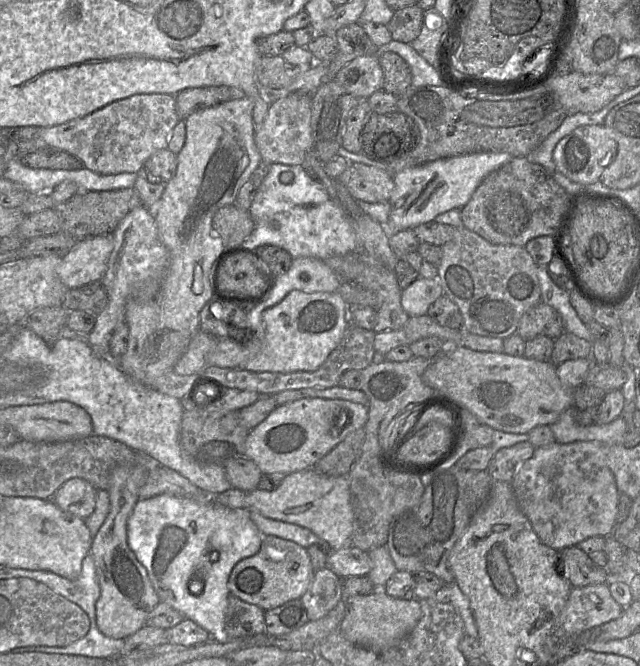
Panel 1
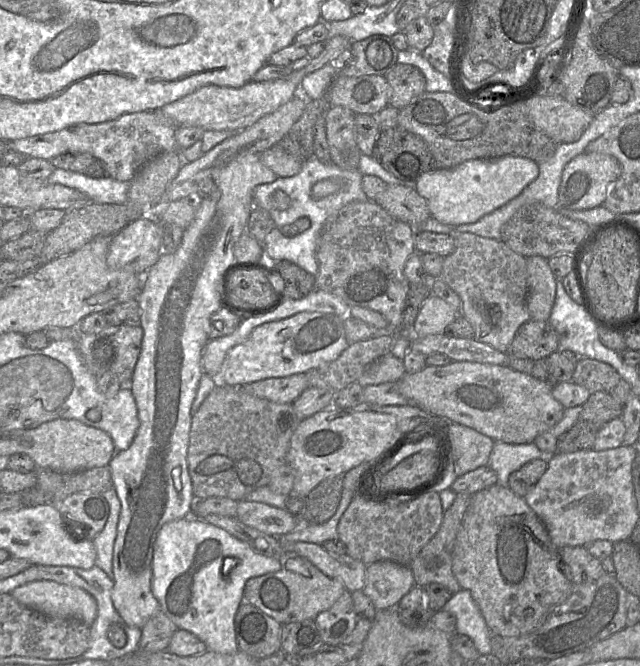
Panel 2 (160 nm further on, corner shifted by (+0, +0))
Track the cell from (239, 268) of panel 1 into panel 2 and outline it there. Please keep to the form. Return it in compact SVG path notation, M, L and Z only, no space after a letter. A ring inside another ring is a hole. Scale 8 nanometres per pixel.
M237 269L226 275L225 303L234 310L261 311L275 303L275 293L257 269Z

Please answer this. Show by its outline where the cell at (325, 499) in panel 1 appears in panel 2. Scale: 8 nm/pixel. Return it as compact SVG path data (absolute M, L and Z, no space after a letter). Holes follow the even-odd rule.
M248 500L238 502L236 517L243 524L276 537L293 531L297 525L296 517L287 509Z

